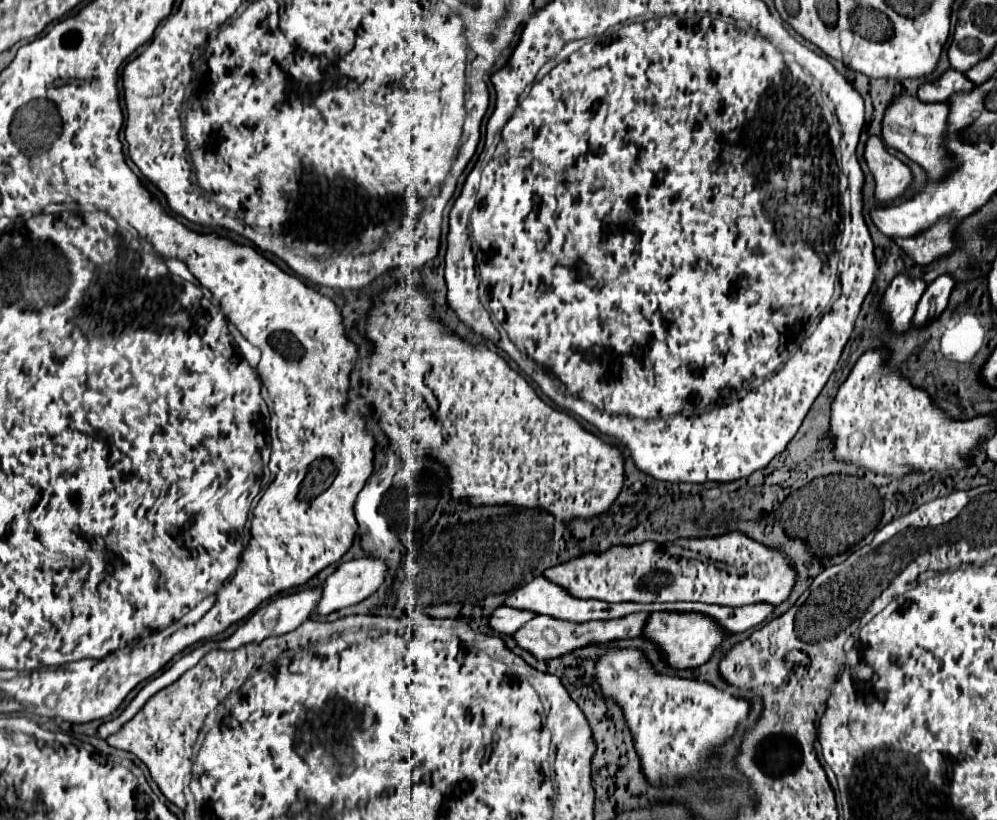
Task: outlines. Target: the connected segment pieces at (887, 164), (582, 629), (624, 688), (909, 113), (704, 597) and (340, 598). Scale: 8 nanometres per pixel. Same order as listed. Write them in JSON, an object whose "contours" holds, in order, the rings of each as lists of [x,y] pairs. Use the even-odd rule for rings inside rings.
{"contours":[[[[870,137],[864,149],[864,159],[876,179],[876,201],[890,203],[904,195],[910,187],[912,173],[910,167],[898,161],[896,157],[888,155],[886,147],[878,137]]],[[[632,613],[626,615],[622,619],[612,619],[612,621],[588,621],[588,623],[570,623],[570,621],[558,621],[554,617],[534,617],[532,621],[528,621],[526,625],[522,625],[512,639],[518,643],[518,647],[526,649],[528,653],[532,653],[538,661],[540,659],[552,659],[552,657],[562,657],[570,651],[588,647],[588,645],[602,645],[602,643],[610,643],[616,639],[630,639],[630,637],[638,637],[644,623],[646,623],[648,613]]],[[[610,649],[606,651],[598,665],[596,665],[596,679],[602,687],[602,693],[610,697],[612,701],[618,701],[624,709],[628,727],[634,735],[634,745],[642,761],[644,775],[654,783],[660,785],[660,781],[674,783],[676,777],[682,775],[694,775],[700,773],[704,767],[708,767],[708,757],[712,755],[712,749],[726,741],[732,733],[732,729],[748,717],[748,701],[734,699],[728,693],[722,693],[720,689],[696,681],[696,679],[680,679],[680,677],[668,677],[668,675],[656,675],[644,655],[636,649]]],[[[896,95],[892,103],[888,105],[884,119],[882,119],[882,139],[892,149],[902,151],[910,161],[922,165],[922,169],[932,177],[940,179],[944,177],[952,163],[944,153],[944,127],[948,117],[948,105],[946,103],[924,103],[916,95]]],[[[728,533],[722,537],[706,537],[706,539],[682,539],[674,545],[658,545],[646,541],[642,545],[632,547],[612,547],[602,555],[582,555],[568,563],[556,565],[546,569],[544,577],[562,589],[568,589],[572,597],[578,599],[600,599],[608,603],[674,603],[674,601],[700,601],[710,605],[724,605],[724,607],[740,607],[752,603],[768,603],[780,605],[788,599],[794,587],[794,569],[790,567],[788,559],[770,547],[764,547],[742,533]]],[[[362,557],[342,563],[322,583],[322,597],[316,603],[316,615],[330,615],[338,609],[356,605],[372,595],[384,581],[386,565],[374,557]]]]}

